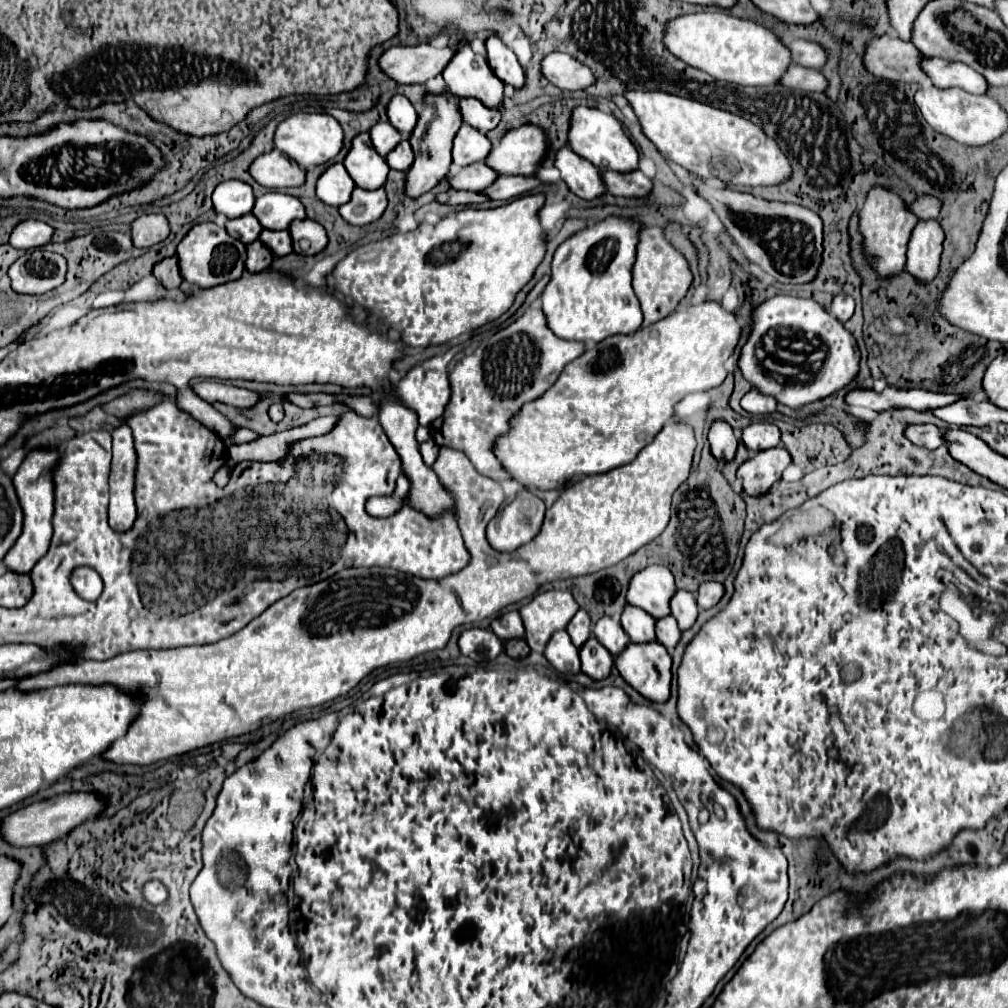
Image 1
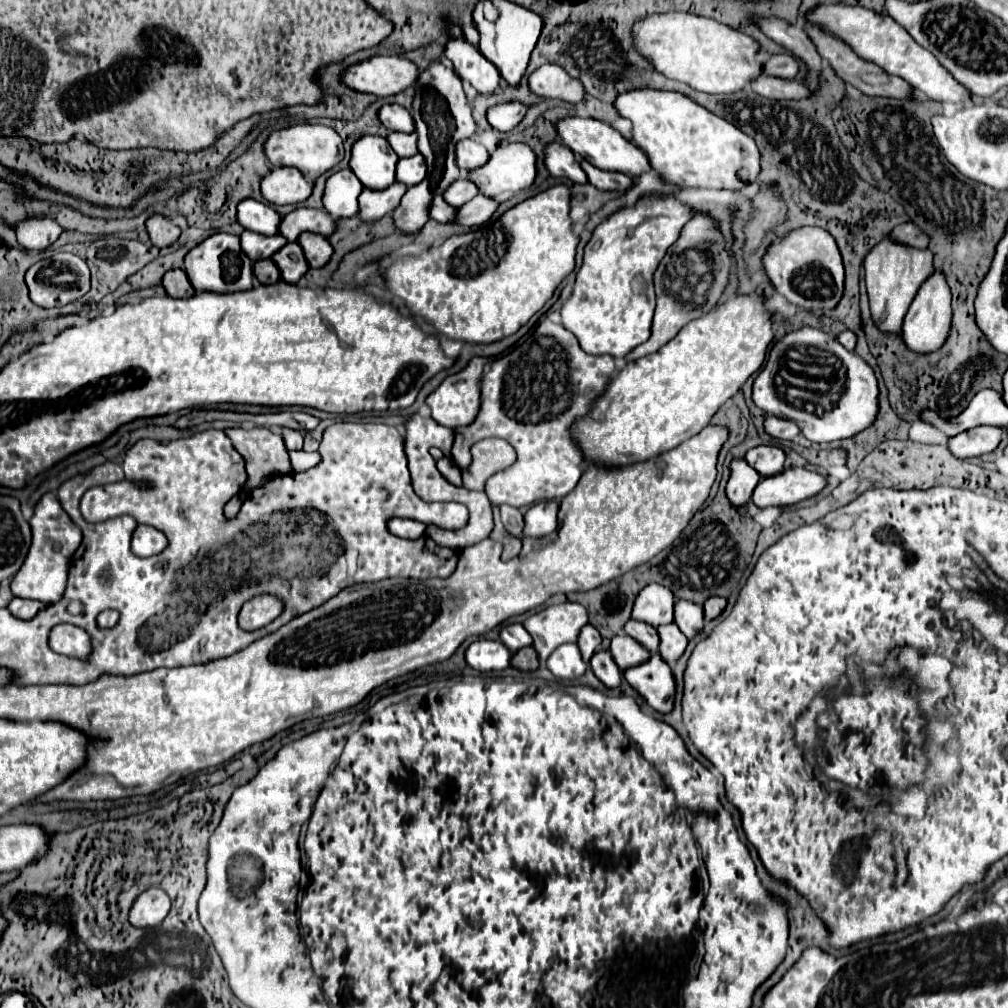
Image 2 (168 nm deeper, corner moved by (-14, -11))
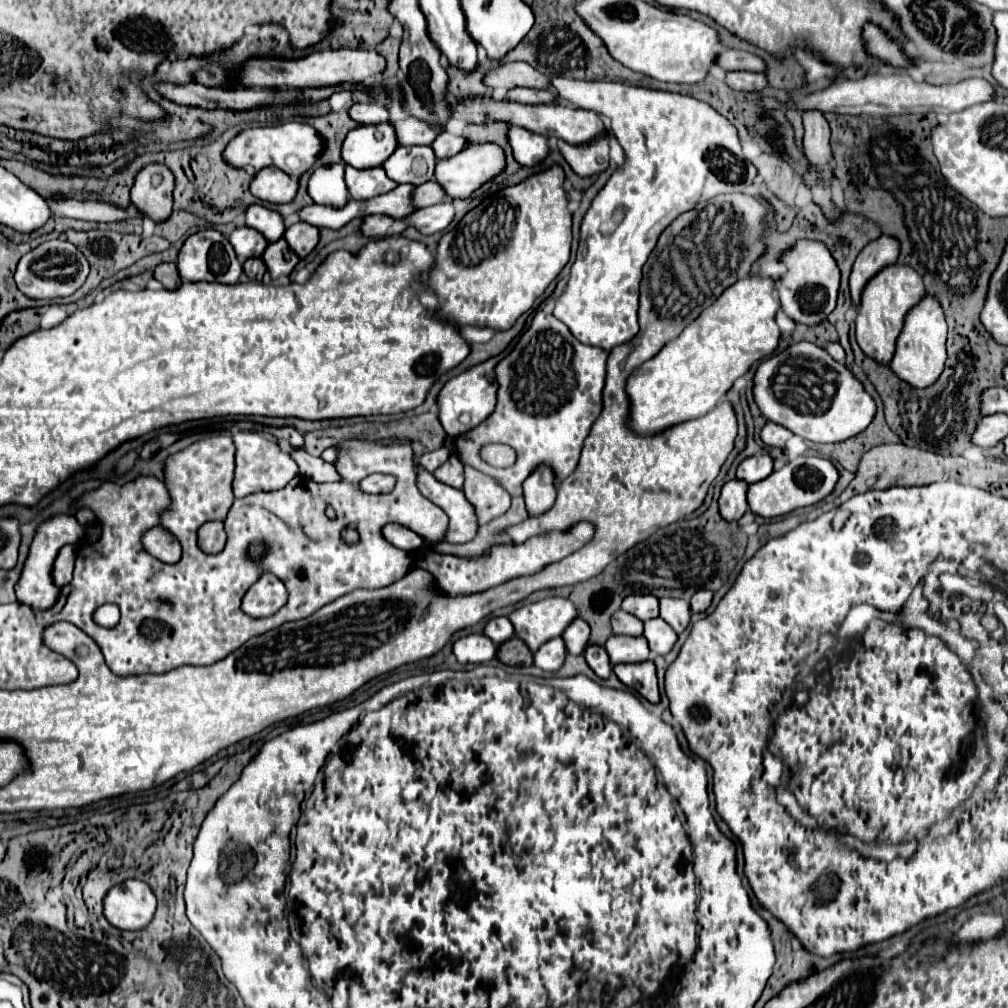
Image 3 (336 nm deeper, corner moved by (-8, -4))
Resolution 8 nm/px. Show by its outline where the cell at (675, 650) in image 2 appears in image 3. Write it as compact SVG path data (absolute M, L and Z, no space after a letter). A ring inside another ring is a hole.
M661 617L645 621L643 635L649 641L649 649L653 655L667 655L677 641L677 633Z

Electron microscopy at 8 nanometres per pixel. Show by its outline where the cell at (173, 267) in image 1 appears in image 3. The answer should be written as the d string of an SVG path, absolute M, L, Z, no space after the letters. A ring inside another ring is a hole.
M161 263L153 275L157 281L161 281L165 289L177 289L181 285L181 277L175 263Z

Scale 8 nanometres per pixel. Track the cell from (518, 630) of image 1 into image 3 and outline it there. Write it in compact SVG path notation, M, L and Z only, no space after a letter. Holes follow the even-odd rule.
M497 617L497 619L491 619L485 627L485 635L495 643L495 645L501 645L505 643L507 639L511 639L515 635L515 629L511 625L511 621L507 617Z

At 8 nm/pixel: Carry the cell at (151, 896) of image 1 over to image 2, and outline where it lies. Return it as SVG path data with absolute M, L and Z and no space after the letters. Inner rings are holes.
M161 888L141 892L129 910L129 924L133 928L157 928L169 914L171 902Z

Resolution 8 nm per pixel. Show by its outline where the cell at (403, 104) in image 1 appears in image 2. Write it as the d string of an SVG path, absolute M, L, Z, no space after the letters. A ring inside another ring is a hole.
M385 104L385 106L381 106L381 110L379 110L379 122L389 132L393 132L393 130L397 130L397 132L411 132L415 128L413 122L411 122L411 114L405 108L397 106L397 104Z

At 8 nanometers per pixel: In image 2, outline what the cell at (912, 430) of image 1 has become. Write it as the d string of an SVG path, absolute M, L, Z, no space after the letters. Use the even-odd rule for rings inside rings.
M979 426L979 428L971 428L967 432L961 432L953 438L949 438L947 446L957 458L983 456L983 454L993 452L999 446L1003 434L1005 434L1005 428Z

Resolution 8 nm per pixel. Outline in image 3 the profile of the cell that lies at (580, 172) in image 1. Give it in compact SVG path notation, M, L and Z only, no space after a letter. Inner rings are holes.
M521 127L509 129L509 143L513 147L515 159L525 167L539 165L551 151L543 135L533 135L533 131L525 131Z

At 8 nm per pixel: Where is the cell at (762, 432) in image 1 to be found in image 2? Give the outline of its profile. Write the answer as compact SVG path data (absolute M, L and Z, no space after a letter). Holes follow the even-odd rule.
M757 446L757 448L747 452L745 460L763 478L769 478L769 476L775 476L775 474L779 474L783 470L785 452L781 448L777 448L777 446Z

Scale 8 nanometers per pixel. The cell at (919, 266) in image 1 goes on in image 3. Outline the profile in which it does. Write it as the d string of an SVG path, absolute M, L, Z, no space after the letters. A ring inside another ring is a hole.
M925 295L909 315L905 315L905 327L901 329L901 337L897 337L897 351L891 359L891 369L899 379L909 383L911 387L929 387L937 381L945 365L945 339L947 339L947 323L941 311L941 303L933 299L933 295Z

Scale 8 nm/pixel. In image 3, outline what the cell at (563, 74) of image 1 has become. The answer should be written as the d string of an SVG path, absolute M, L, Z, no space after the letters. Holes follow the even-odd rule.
M505 63L497 69L489 71L485 83L497 91L497 95L513 89L513 87L531 87L531 89L553 89L549 87L549 77L529 63Z

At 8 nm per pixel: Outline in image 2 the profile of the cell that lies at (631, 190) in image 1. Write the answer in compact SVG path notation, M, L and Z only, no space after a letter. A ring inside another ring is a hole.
M581 160L579 164L581 164L583 172L587 174L589 184L593 184L593 186L599 188L599 190L625 190L625 188L631 186L631 178L629 178L627 174L601 170L601 168L591 166L591 164L585 162L585 160Z

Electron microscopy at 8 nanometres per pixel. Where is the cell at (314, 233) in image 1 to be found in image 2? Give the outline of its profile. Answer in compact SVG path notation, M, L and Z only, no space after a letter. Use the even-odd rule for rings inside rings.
M303 232L297 238L297 244L303 248L305 260L309 262L311 268L321 268L329 262L333 248L327 242L327 238L323 238L321 234L311 234L311 232Z

